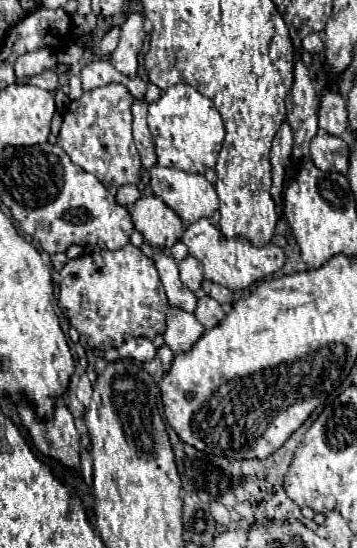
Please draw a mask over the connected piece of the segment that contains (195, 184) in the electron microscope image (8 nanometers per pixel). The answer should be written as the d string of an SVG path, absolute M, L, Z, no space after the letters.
M160 165L150 167L148 173L150 173L150 182L144 192L162 199L168 207L172 207L178 213L178 217L184 223L194 223L202 217L210 217L218 209L218 195L214 191L214 185L208 183L204 179L204 175L184 173L180 169L168 169L168 167L160 167Z

